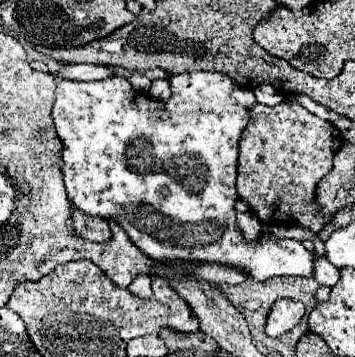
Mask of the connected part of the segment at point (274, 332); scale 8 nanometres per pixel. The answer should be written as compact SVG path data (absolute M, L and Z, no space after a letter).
M278 300L274 302L268 322L266 322L266 334L272 338L278 338L292 330L296 324L300 324L302 316L306 314L306 306L296 300Z

